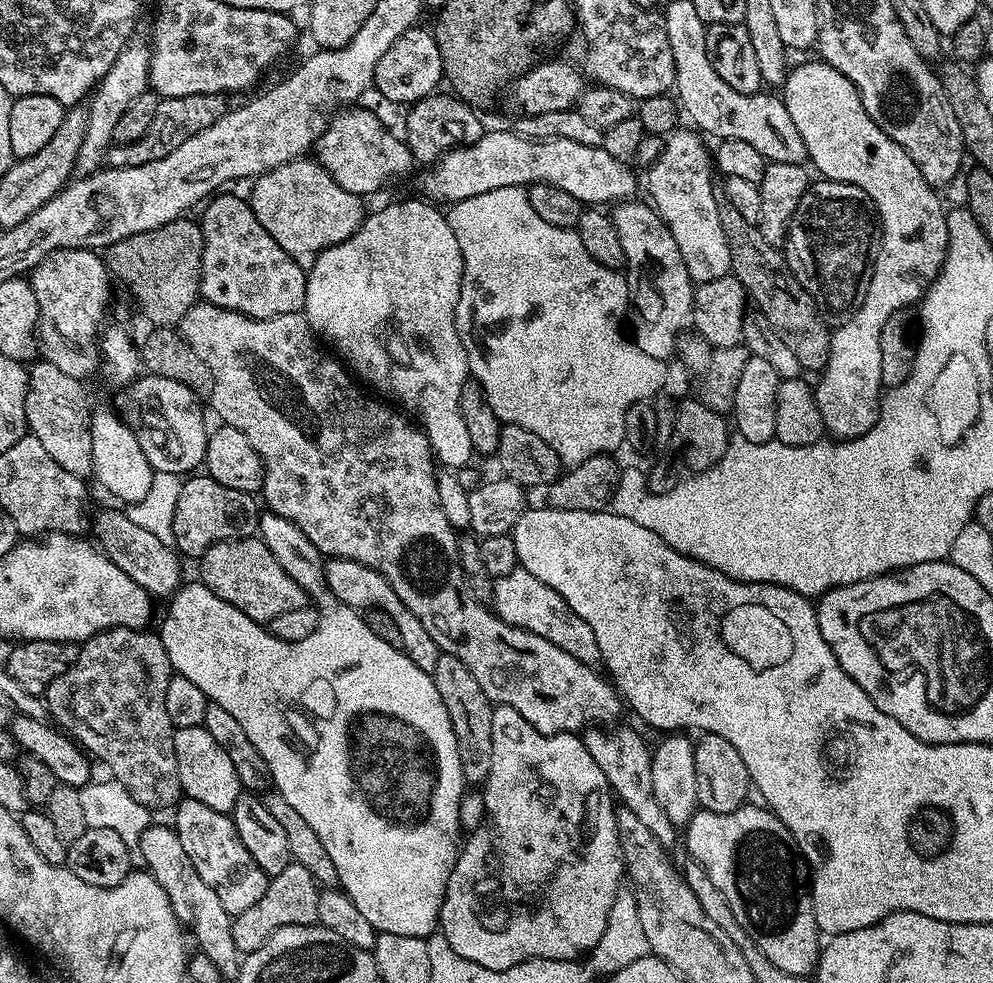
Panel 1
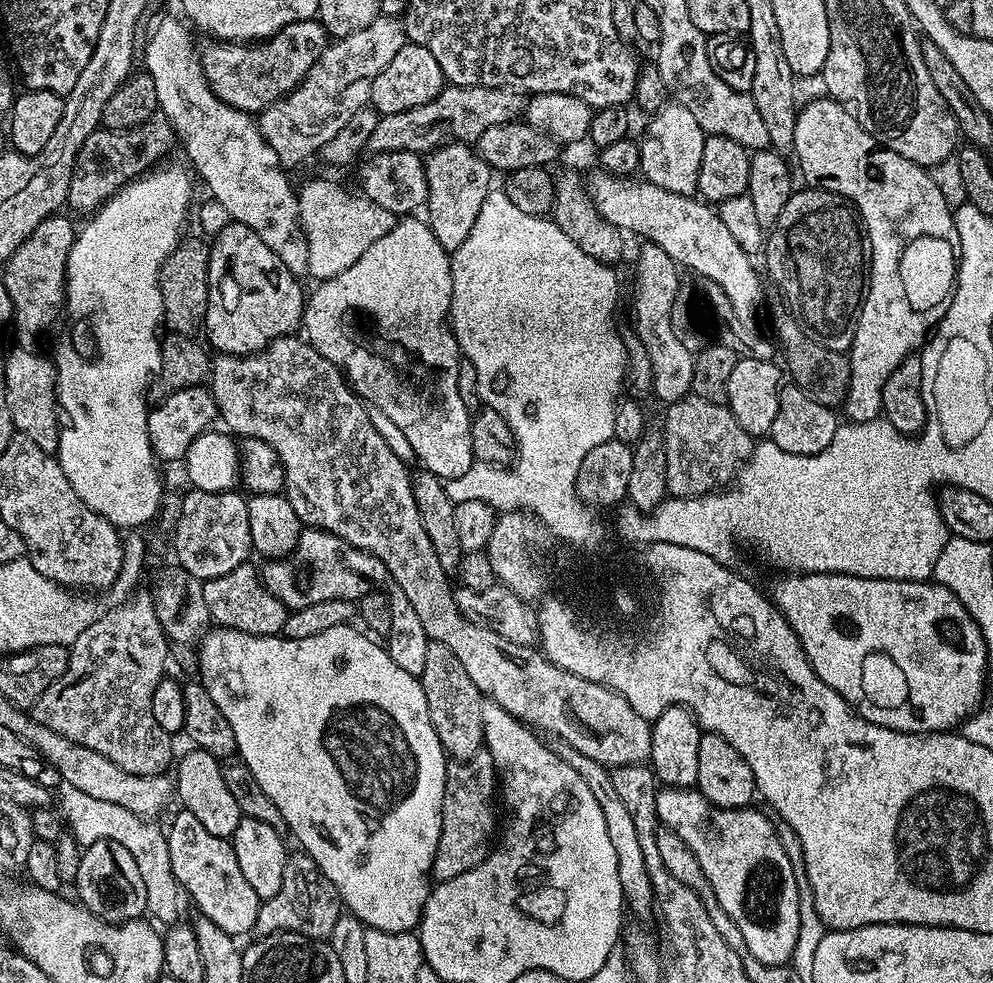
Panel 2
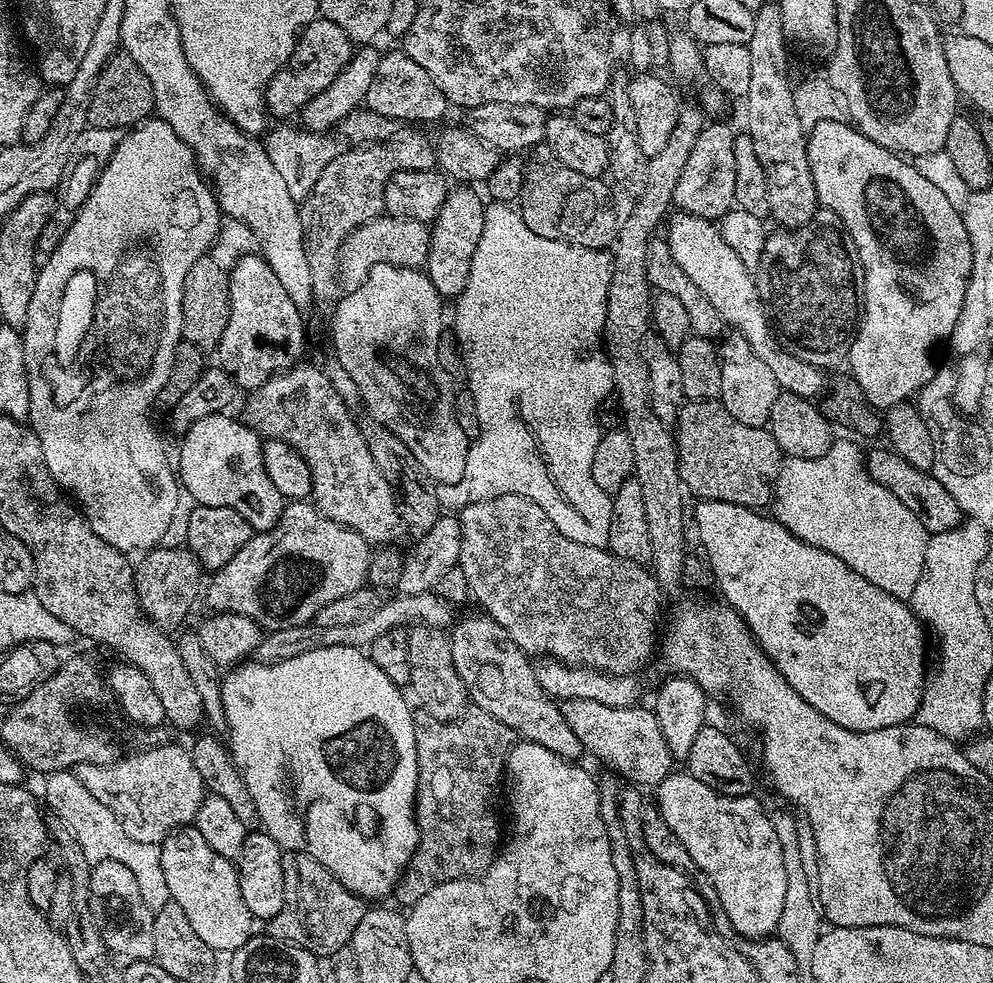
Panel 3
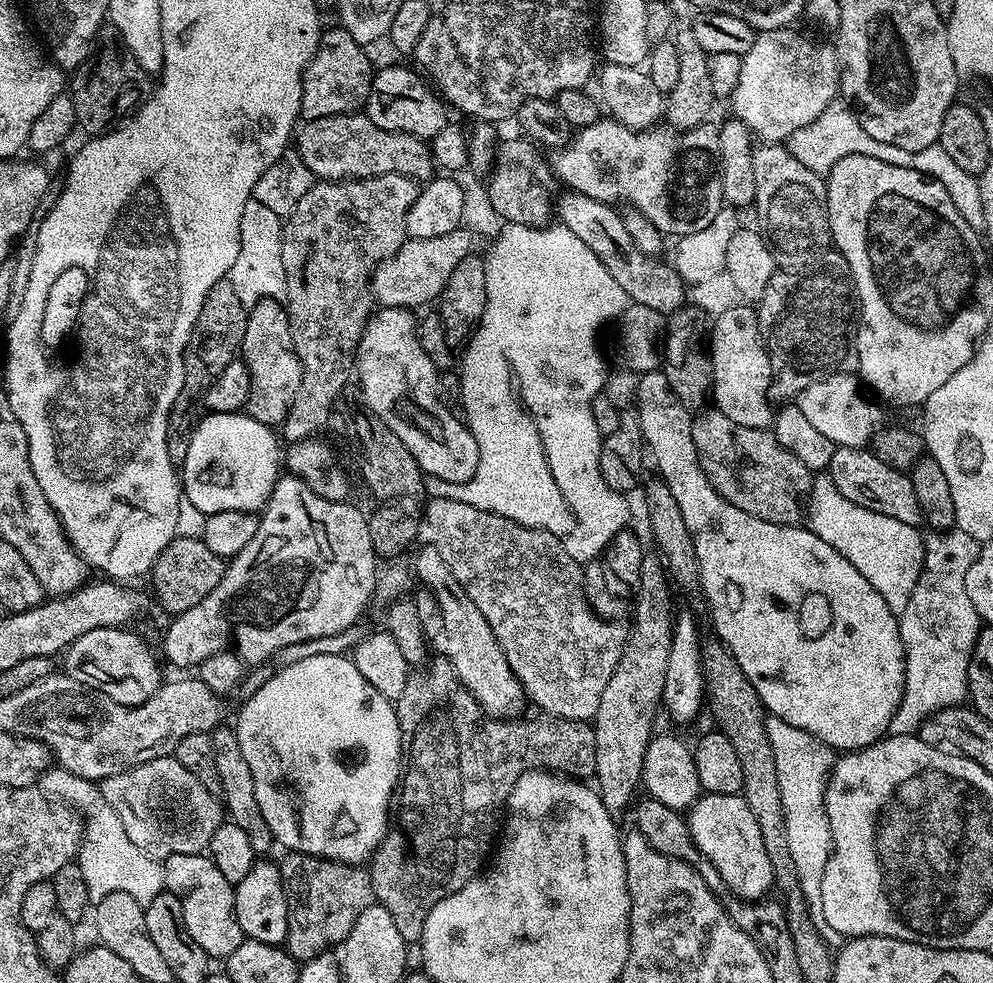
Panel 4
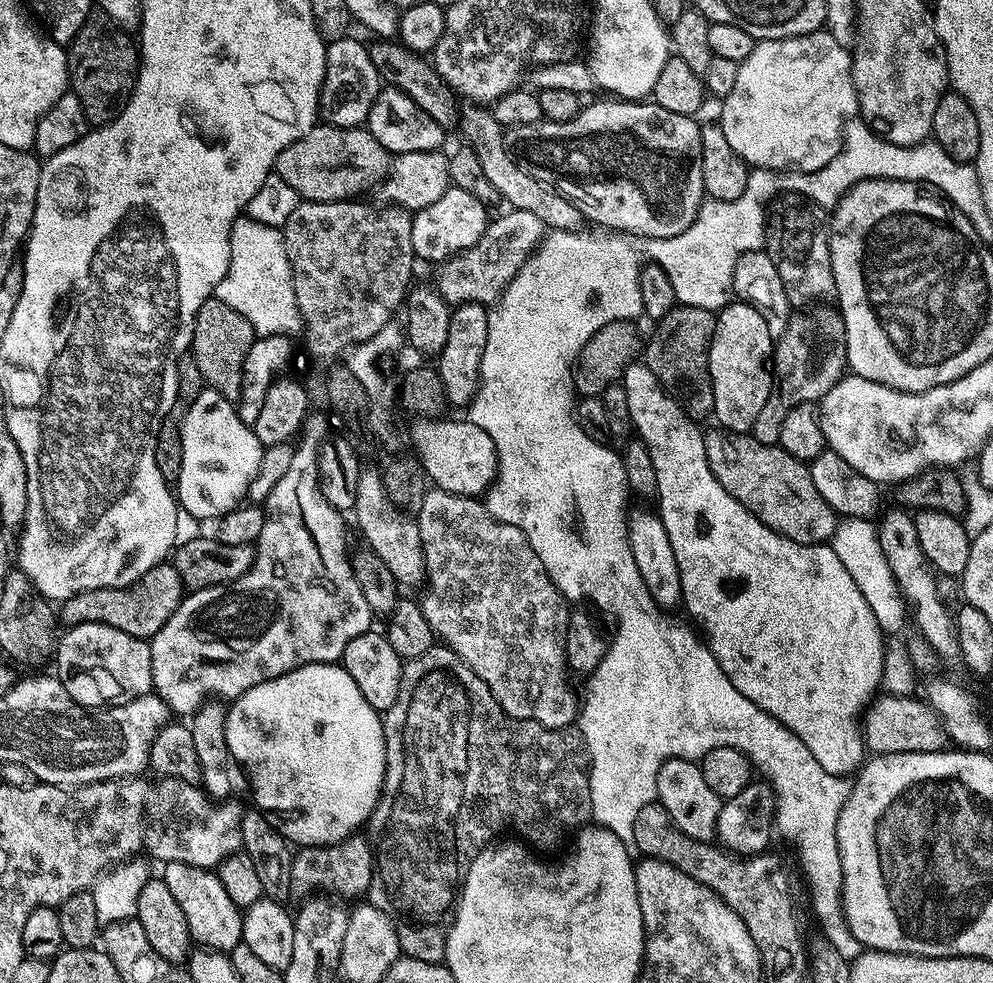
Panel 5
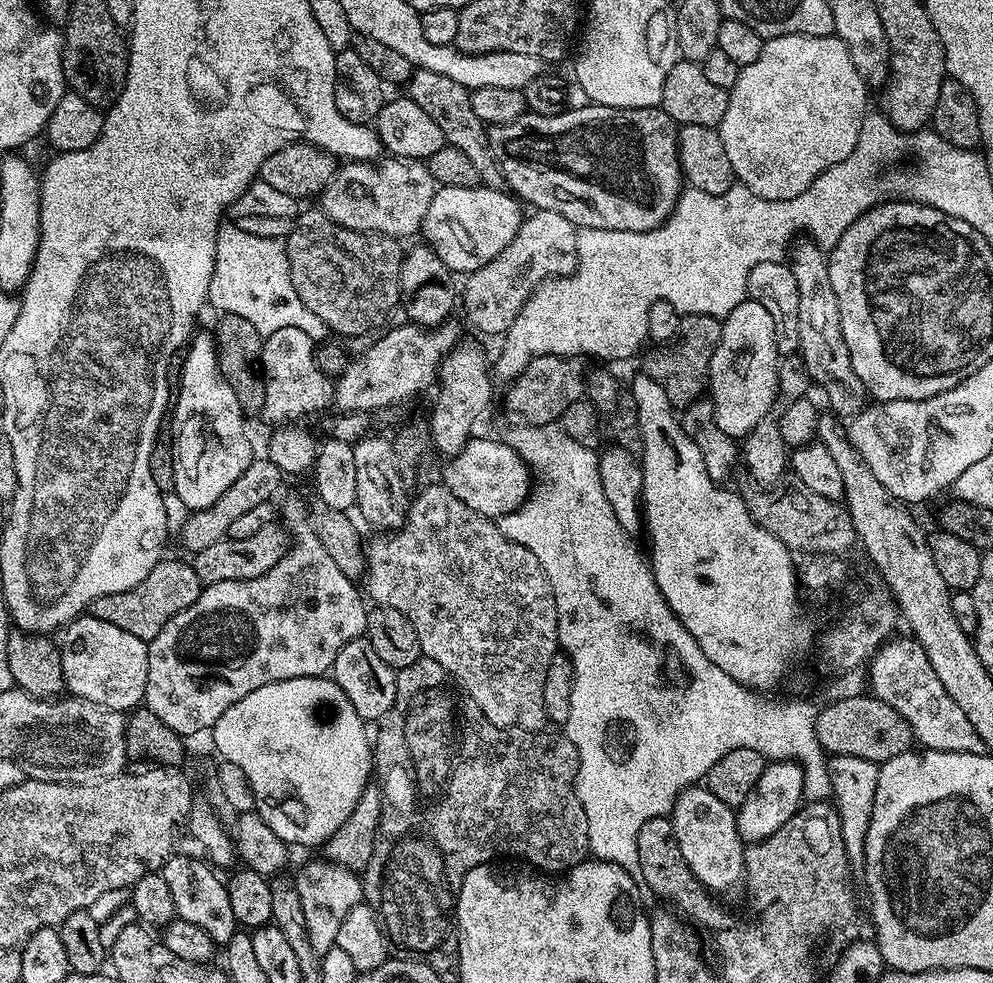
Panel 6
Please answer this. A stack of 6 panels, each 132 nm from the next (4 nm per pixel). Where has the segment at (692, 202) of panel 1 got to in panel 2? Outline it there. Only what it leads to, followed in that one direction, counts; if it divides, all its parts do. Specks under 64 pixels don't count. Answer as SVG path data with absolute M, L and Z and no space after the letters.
M675 102L665 104L661 112L655 113L648 124L648 133L640 145L639 175L654 186L662 186L662 190L670 190L674 194L691 196L698 186L698 170L702 170L702 146L705 132L702 126L686 110L686 106Z

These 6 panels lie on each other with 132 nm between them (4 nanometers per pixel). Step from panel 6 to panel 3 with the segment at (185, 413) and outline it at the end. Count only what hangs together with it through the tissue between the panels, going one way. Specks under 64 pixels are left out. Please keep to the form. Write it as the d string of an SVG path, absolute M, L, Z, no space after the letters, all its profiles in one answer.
M228 415L207 416L202 422L194 422L194 426L183 433L178 480L196 504L238 510L238 514L250 522L253 533L265 532L282 518L286 501L278 490L274 490L274 482L270 482L266 474L260 433L248 427L243 419L236 417L235 420Z

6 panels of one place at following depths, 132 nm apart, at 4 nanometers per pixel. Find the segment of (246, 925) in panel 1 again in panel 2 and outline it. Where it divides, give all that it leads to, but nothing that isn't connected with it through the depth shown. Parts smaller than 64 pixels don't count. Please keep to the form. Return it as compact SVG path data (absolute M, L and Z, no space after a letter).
M296 850L286 862L278 894L261 903L254 932L257 937L273 936L276 932L297 932L311 940L327 941L341 915L342 901L330 878L326 878L326 874L322 874L320 867L303 851Z

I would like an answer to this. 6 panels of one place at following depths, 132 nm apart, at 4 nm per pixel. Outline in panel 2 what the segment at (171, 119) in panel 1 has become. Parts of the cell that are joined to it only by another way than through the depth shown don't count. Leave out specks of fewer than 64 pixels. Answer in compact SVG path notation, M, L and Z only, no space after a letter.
M161 114L129 132L111 132L103 126L97 128L90 138L86 138L86 142L82 142L82 150L78 150L78 158L70 174L67 207L76 212L95 211L109 197L115 196L117 190L159 165L165 159L163 156L171 150L172 144L174 146L172 126L168 118Z

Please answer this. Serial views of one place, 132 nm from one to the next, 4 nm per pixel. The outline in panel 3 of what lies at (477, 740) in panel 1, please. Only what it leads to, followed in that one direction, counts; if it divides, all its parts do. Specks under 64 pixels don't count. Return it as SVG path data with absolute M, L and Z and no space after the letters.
M425 624L413 625L407 633L411 670L408 686L420 702L419 707L438 721L457 723L468 712L470 701L466 686L454 666L447 633L441 628L427 627Z

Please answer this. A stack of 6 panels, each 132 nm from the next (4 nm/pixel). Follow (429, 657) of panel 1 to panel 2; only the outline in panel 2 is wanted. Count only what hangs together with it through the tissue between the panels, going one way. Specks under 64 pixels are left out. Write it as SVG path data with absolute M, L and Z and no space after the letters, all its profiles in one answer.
M305 527L300 533L296 549L289 556L272 558L265 564L268 565L262 568L264 585L290 610L314 606L314 602L326 602L330 598L356 602L368 592L379 590L386 593L390 602L390 630L386 637L390 658L394 658L394 662L406 670L406 674L420 677L425 667L428 635L418 619L418 610L414 610L402 586L394 582L378 558L350 546L334 534L323 532L321 528Z

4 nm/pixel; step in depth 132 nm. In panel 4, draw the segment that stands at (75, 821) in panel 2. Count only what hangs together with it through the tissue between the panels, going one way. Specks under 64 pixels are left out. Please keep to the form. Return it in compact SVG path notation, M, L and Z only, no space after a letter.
M53 766L48 769L47 772L43 772L40 775L39 781L38 781L38 787L41 792L44 793L45 796L51 798L53 801L67 804L69 808L75 810L82 819L82 835L81 835L81 844L80 844L80 851L77 853L77 859L76 863L82 870L82 876L84 876L84 882L86 884L86 888L88 888L88 894L91 903L96 903L100 901L102 898L106 897L107 894L112 893L124 893L124 894L130 894L131 897L134 898L136 902L138 902L139 905L146 906L149 905L150 902L154 900L158 896L158 894L162 891L165 891L165 870L164 865L161 861L156 860L150 855L144 854L142 850L139 850L136 848L136 845L134 845L129 837L126 835L126 832L124 831L124 826L116 812L114 810L111 810L110 808L110 802L106 802L106 798L102 798L102 794L100 793L100 785L95 780L87 780L86 778L78 778L78 774L70 774L70 770L66 770L65 768L59 767L59 766Z

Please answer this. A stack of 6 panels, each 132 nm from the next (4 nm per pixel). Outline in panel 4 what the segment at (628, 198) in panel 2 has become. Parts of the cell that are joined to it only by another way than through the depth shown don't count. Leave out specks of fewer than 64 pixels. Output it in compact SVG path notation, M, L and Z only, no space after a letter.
M839 372L811 381L794 397L794 403L821 434L830 438L832 444L842 448L868 448L873 436L881 431L885 409L879 403L871 404L863 391L861 381L853 373Z

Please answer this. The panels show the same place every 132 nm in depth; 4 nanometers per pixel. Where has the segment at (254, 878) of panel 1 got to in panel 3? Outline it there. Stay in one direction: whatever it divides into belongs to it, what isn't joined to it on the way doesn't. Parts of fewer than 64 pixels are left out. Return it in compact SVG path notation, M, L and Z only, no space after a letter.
M194 826L176 829L160 848L171 903L182 906L198 938L217 954L231 954L242 947L254 934L254 917L246 910L246 902L242 902L235 863L216 853Z

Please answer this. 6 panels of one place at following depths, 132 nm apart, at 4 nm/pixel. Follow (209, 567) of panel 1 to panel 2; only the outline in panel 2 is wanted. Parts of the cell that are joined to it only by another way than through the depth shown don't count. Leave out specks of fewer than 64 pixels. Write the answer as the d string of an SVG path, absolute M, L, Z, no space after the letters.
M249 562L222 574L222 578L203 581L202 595L205 598L211 619L219 627L242 630L255 636L279 636L290 609L264 585L261 573Z

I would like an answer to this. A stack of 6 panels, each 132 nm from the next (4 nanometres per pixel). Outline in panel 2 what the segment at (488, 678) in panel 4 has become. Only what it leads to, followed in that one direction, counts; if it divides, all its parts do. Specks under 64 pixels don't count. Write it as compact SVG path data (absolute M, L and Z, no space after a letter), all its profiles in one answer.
M559 743L554 751L583 778L583 782L589 787L591 794L597 799L602 809L602 818L606 818L606 830L610 834L610 843L614 845L614 855L618 858L618 882L622 882L622 894L627 911L631 915L633 912L636 915L633 917L636 918L644 918L640 916L648 915L651 917L654 912L654 901L650 886L650 874L646 874L646 858L642 858L642 846L638 846L638 834L634 831L634 822L631 821L626 806L615 792L611 771L603 764L579 753L569 744Z

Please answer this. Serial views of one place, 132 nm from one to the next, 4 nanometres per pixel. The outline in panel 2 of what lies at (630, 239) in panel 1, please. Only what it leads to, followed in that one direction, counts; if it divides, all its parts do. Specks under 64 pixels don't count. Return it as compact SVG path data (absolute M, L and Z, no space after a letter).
M645 243L644 249L640 252L640 257L636 260L636 328L634 334L646 346L646 354L650 354L652 363L652 392L658 399L664 400L665 405L672 404L680 400L683 396L689 395L692 391L694 382L694 354L683 345L681 333L676 333L674 317L674 302L681 299L680 293L680 275L681 269L666 254L666 250L659 248L657 244Z

